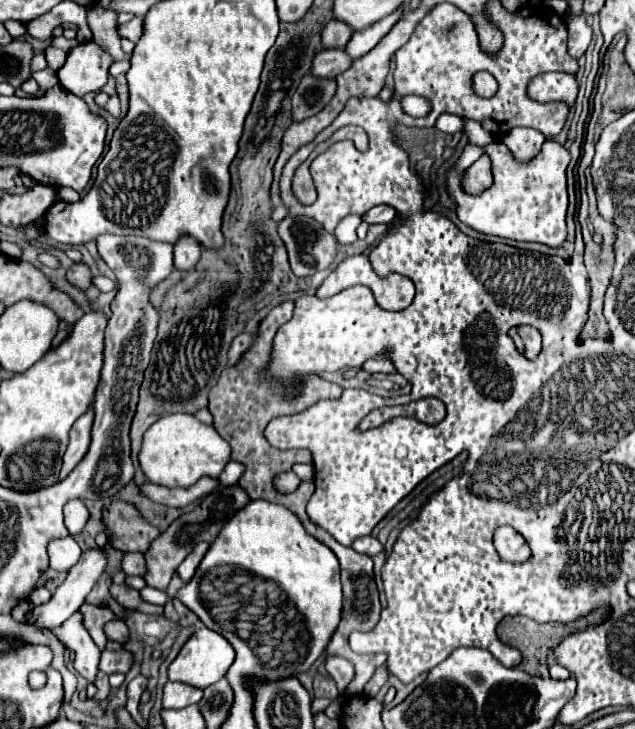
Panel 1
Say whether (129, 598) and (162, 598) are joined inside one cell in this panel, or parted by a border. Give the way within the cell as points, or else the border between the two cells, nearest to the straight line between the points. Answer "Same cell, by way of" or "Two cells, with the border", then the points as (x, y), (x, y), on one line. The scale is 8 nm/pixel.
Two cells, with the border (139, 591), (141, 598), (144, 602), (147, 602), (148, 604), (155, 604), (155, 606), (164, 606)

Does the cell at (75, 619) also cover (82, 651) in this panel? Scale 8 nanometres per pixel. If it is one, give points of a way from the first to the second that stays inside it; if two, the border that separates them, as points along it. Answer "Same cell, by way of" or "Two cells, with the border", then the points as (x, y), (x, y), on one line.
Same cell, by way of (79, 647)

